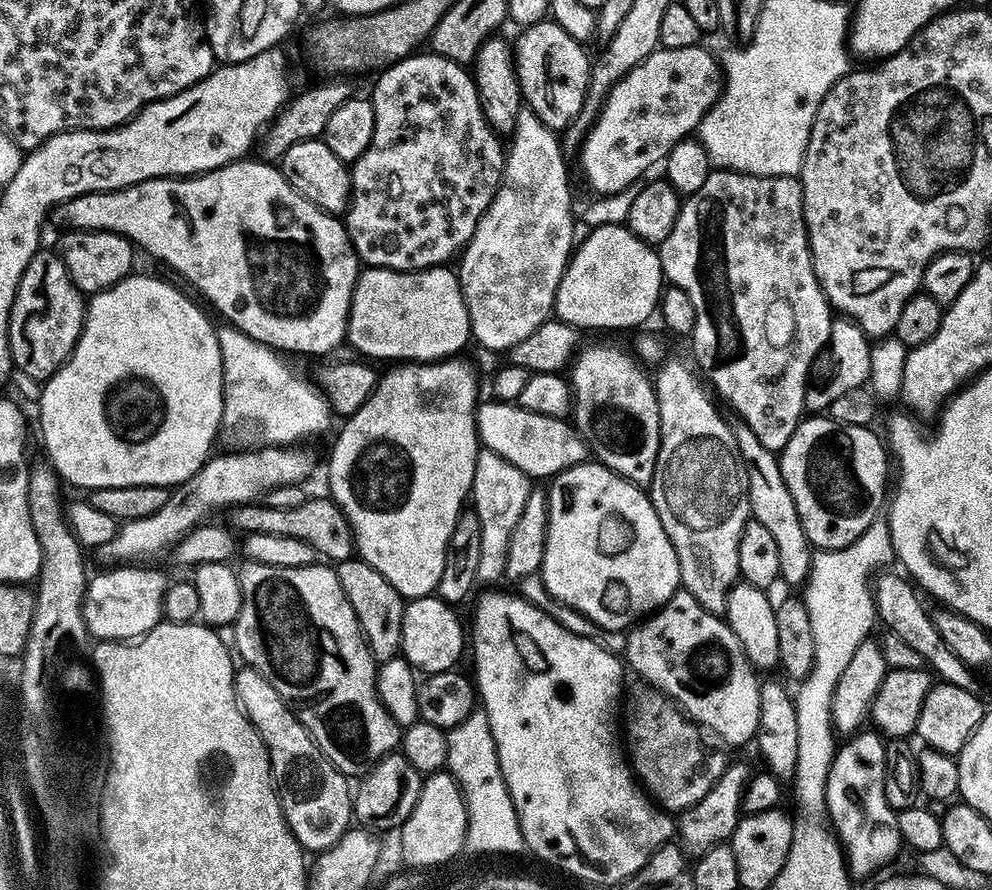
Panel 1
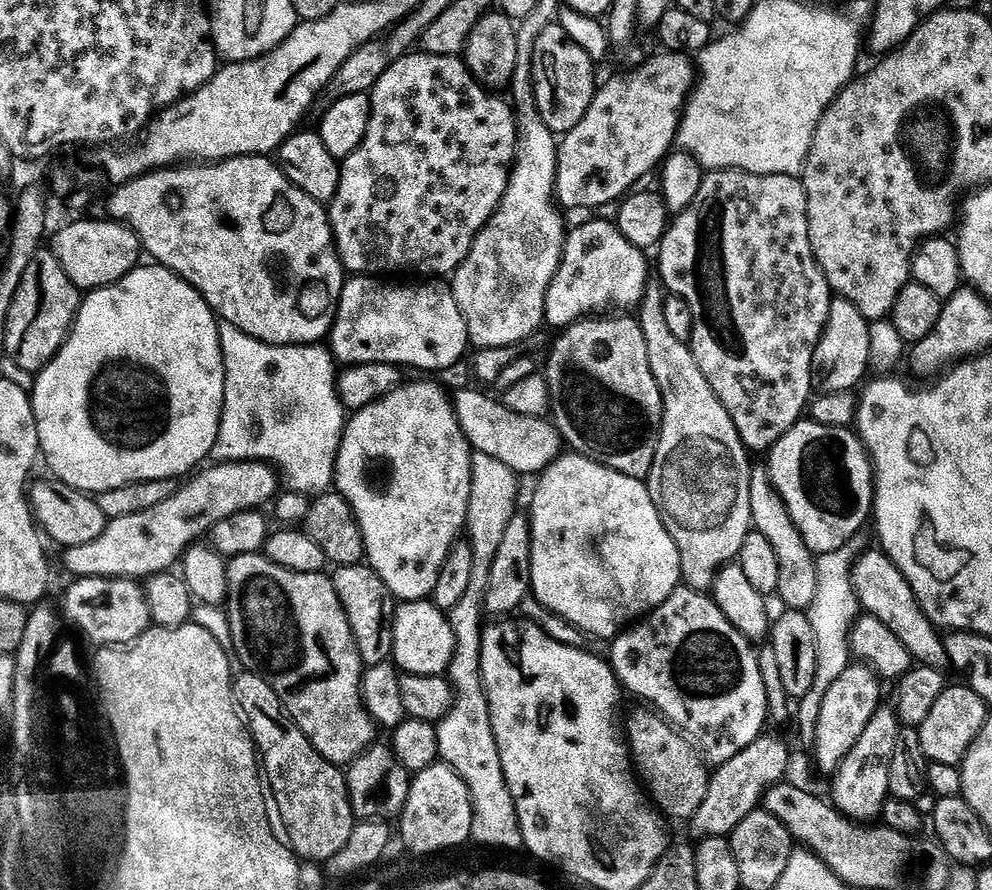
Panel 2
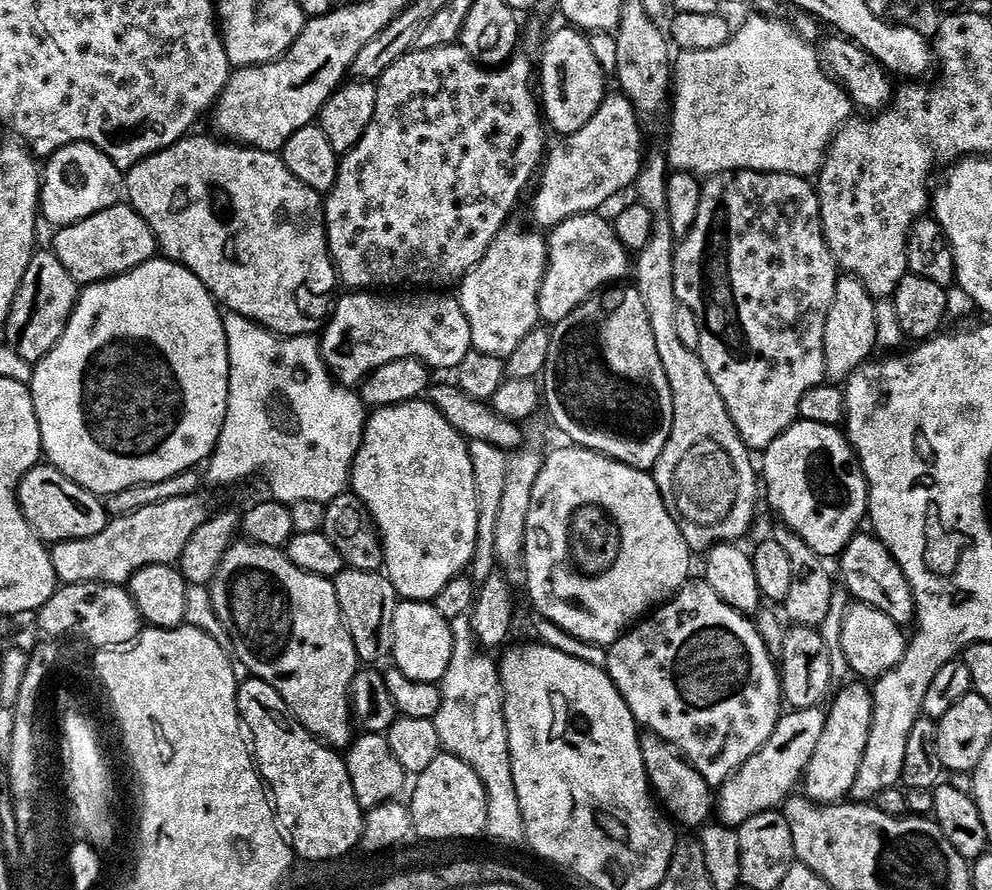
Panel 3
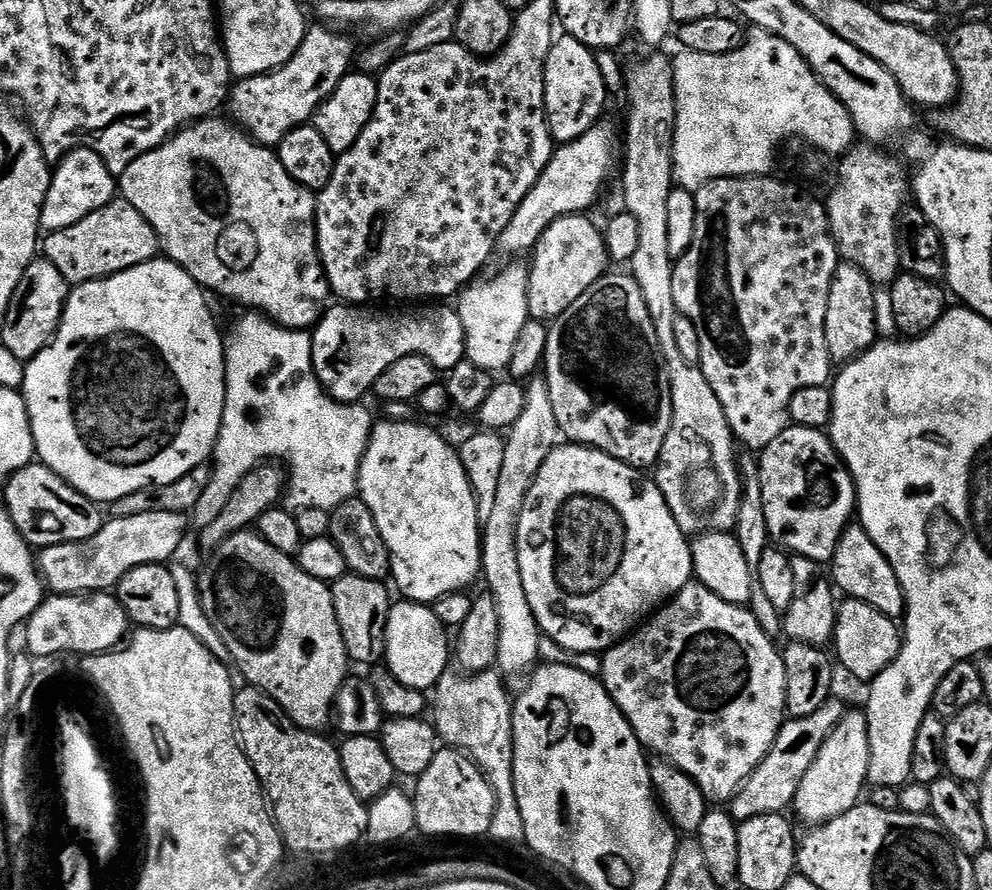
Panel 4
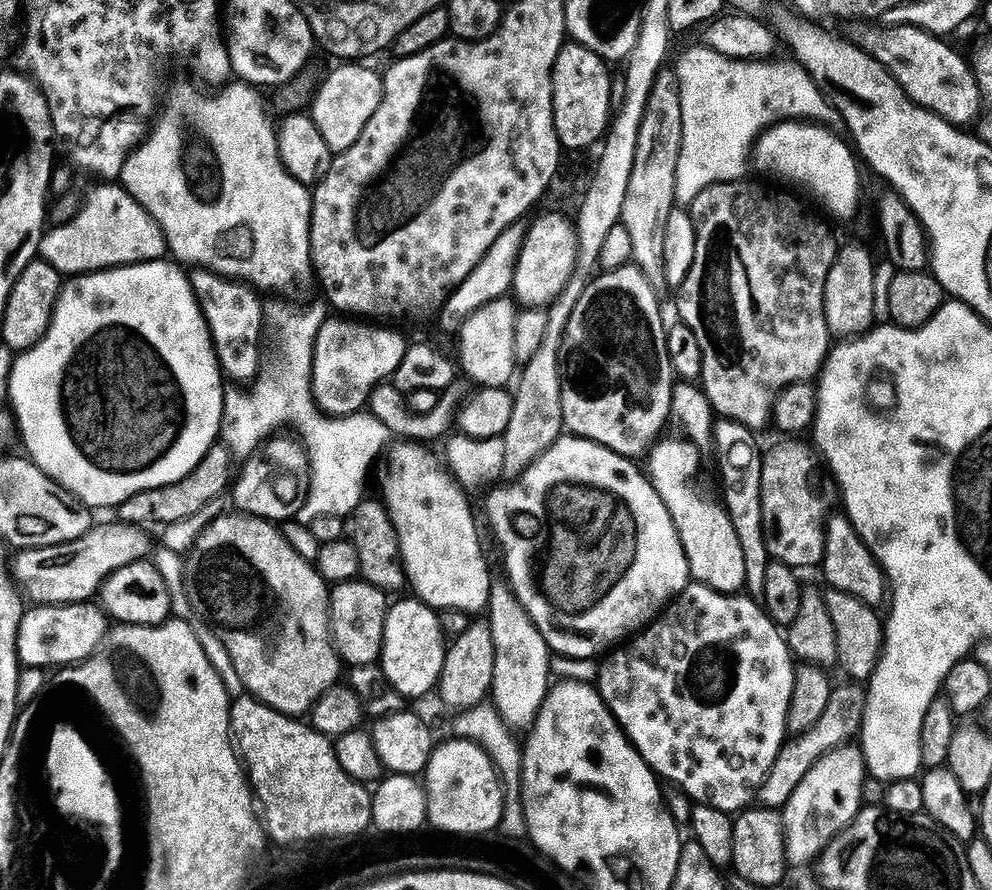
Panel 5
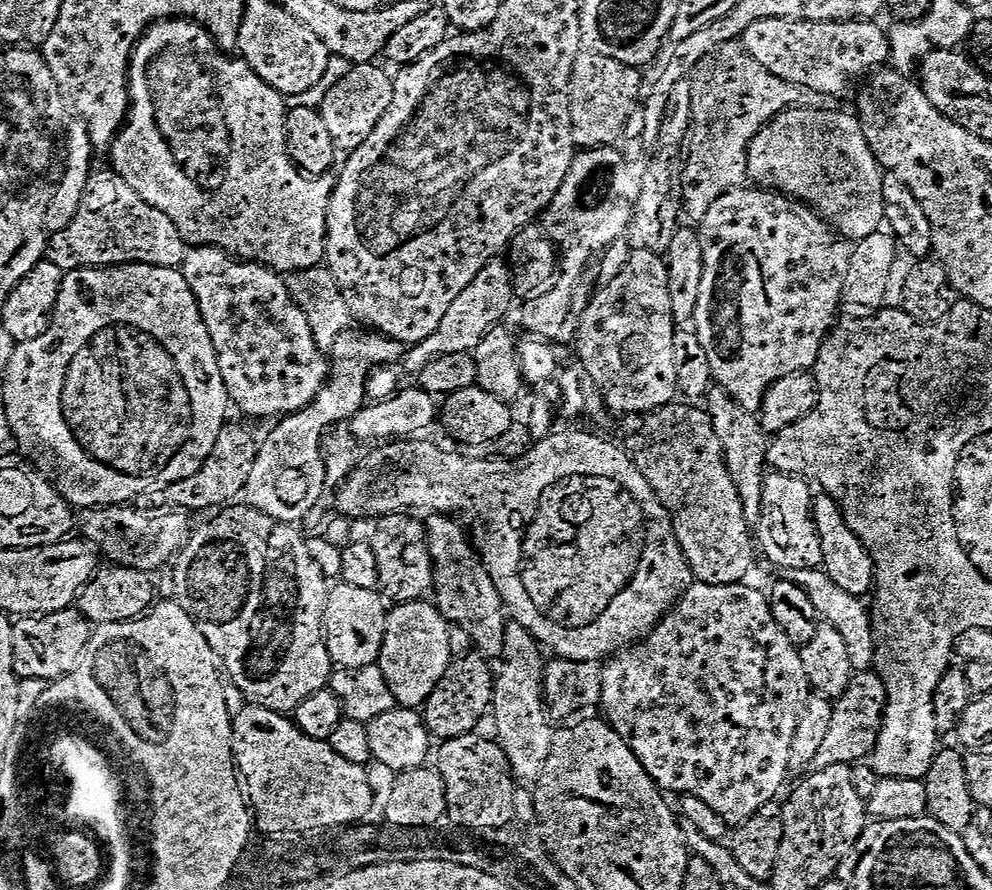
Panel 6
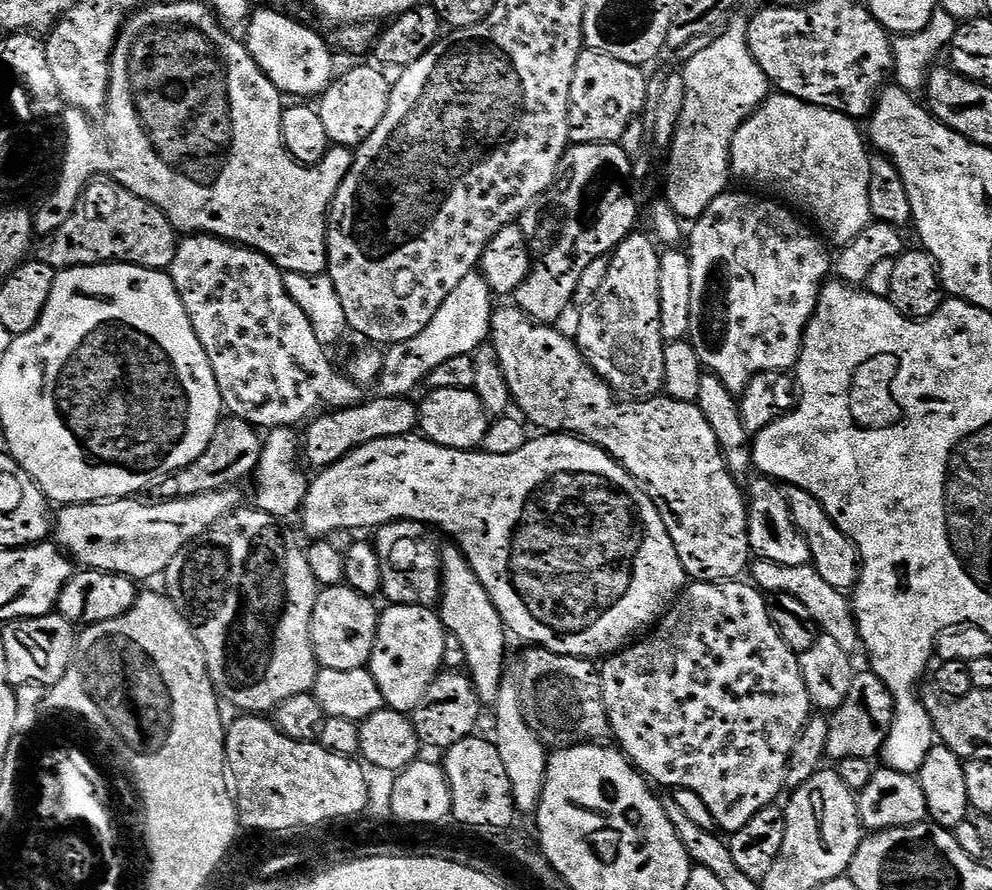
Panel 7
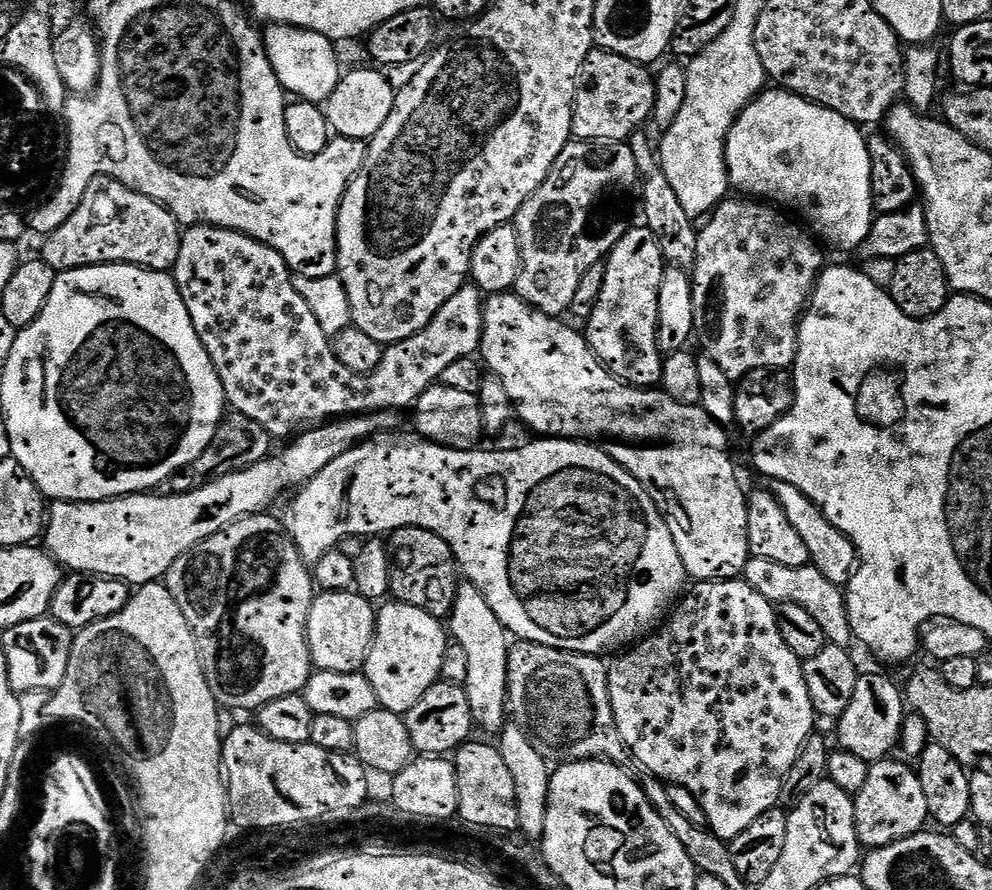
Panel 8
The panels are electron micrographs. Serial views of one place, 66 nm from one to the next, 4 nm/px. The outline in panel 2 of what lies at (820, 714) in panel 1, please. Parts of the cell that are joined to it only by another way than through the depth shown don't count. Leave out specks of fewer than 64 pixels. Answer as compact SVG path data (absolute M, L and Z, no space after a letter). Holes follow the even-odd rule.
M855 536L849 544L833 552L822 552L816 556L818 570L818 594L814 594L812 607L807 609L810 622L814 626L814 638L818 646L818 674L814 686L806 693L798 704L798 720L800 716L800 732L808 742L816 739L816 723L819 710L827 688L834 683L840 674L850 665L850 641L852 625L861 615L860 600L852 585L852 565L857 556L865 551L865 537Z

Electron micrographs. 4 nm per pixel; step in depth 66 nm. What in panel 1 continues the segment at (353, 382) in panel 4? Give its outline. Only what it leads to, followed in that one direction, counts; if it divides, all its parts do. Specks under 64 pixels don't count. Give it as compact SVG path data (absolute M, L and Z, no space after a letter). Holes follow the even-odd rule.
M451 267L413 273L385 268L361 271L352 294L346 335L347 345L364 355L361 357L373 361L439 363L461 355L471 340L469 310L457 273Z

